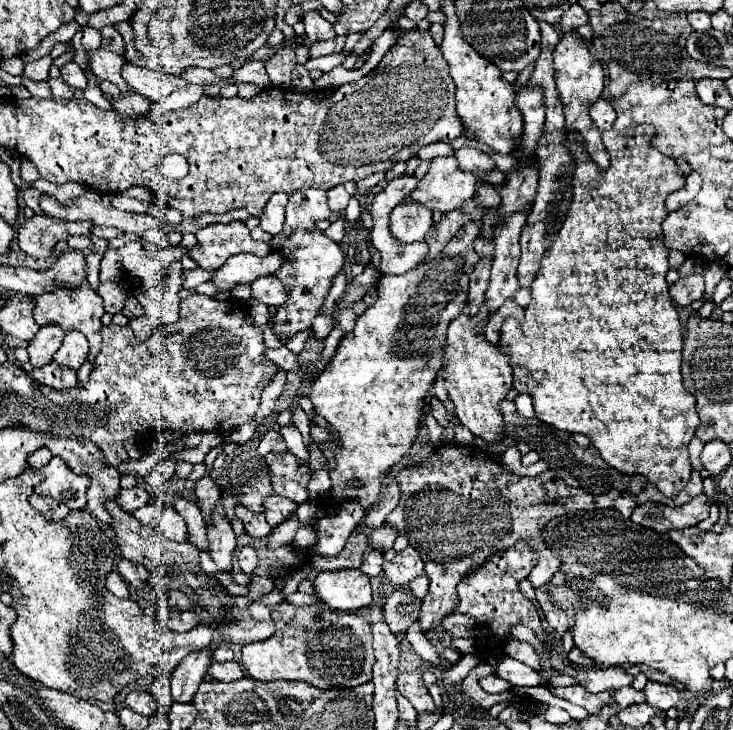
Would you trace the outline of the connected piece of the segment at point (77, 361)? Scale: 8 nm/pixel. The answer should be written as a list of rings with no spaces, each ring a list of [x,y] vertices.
[[[65,333],[63,345],[59,347],[59,351],[53,355],[53,361],[57,361],[63,367],[71,367],[71,369],[79,369],[83,365],[83,361],[87,359],[87,339],[83,339],[83,333]]]

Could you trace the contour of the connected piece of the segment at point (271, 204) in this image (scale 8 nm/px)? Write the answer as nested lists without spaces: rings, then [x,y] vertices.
[[[273,193],[271,201],[267,201],[263,213],[259,215],[261,219],[261,229],[271,233],[271,235],[277,235],[283,227],[283,221],[285,221],[285,205],[289,201],[289,195],[287,193]]]

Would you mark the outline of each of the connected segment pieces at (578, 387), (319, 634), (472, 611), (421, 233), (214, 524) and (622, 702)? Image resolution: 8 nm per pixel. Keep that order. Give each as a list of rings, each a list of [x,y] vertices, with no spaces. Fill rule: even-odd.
[[[649,125],[635,127],[631,135],[615,135],[615,131],[603,133],[605,149],[611,155],[611,165],[607,171],[599,171],[599,167],[589,161],[589,155],[585,149],[585,141],[579,135],[571,135],[567,139],[567,145],[571,147],[577,169],[575,169],[575,185],[573,185],[573,203],[569,207],[569,215],[559,231],[559,237],[555,245],[545,253],[543,265],[537,273],[535,283],[531,285],[531,303],[525,309],[525,317],[521,321],[507,319],[501,327],[501,349],[509,355],[509,365],[513,369],[513,385],[519,389],[519,393],[529,393],[533,399],[535,415],[543,421],[553,425],[561,431],[571,433],[583,433],[591,439],[591,445],[599,451],[603,461],[607,461],[611,467],[619,469],[625,475],[643,475],[649,483],[653,483],[665,497],[675,497],[679,491],[685,489],[689,475],[691,475],[691,463],[689,463],[689,451],[687,445],[695,437],[695,429],[699,427],[699,417],[695,409],[695,399],[681,383],[681,363],[683,348],[683,327],[681,325],[676,305],[673,305],[669,297],[669,285],[665,281],[665,273],[669,269],[667,253],[669,249],[663,245],[663,231],[661,223],[667,217],[665,199],[683,187],[683,173],[675,165],[675,161],[655,147],[651,147],[653,129]]]
[[[281,603],[273,609],[273,619],[277,625],[277,631],[261,643],[249,643],[241,649],[241,661],[249,677],[257,681],[275,681],[275,679],[289,679],[289,681],[307,681],[313,687],[319,689],[345,689],[345,687],[357,687],[367,681],[371,681],[371,667],[375,661],[373,647],[371,647],[371,625],[365,617],[355,613],[335,613],[331,609],[325,609],[323,603],[309,605],[309,607],[291,607],[289,603]],[[347,615],[347,623],[341,619]]]
[[[519,541],[515,547],[509,547],[497,555],[493,555],[481,567],[475,567],[475,571],[471,575],[463,577],[461,583],[457,585],[459,603],[455,605],[453,613],[461,613],[461,615],[467,615],[477,621],[479,637],[475,637],[475,641],[479,643],[477,655],[481,659],[505,655],[503,647],[507,641],[513,639],[511,629],[517,625],[525,625],[525,627],[533,629],[541,643],[547,641],[547,633],[543,633],[543,629],[541,629],[541,621],[539,621],[539,613],[537,613],[535,605],[531,603],[531,599],[527,599],[519,591],[519,581],[523,581],[529,575],[531,567],[535,563],[537,563],[537,553],[527,543]],[[489,641],[493,641],[493,645],[489,645]]]
[[[401,203],[393,209],[391,219],[389,219],[389,229],[391,235],[397,241],[403,243],[415,243],[415,241],[423,241],[429,233],[429,229],[433,227],[431,221],[431,211],[425,207],[419,207],[415,203]],[[393,215],[401,215],[403,219],[397,221],[397,225],[393,225]]]
[[[213,513],[211,521],[207,523],[207,543],[209,543],[209,555],[215,561],[217,569],[221,573],[231,573],[231,555],[235,551],[235,533],[231,529],[231,523]]]
[[[621,687],[615,691],[615,701],[619,703],[621,709],[627,709],[631,705],[639,705],[639,703],[645,703],[645,697],[641,691],[635,691],[631,687]]]

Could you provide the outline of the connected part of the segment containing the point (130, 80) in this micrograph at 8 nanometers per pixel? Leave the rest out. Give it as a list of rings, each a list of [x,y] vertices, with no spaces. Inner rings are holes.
[[[129,61],[123,63],[121,77],[125,79],[125,83],[131,89],[151,97],[157,103],[165,101],[173,93],[173,89],[179,89],[179,87],[187,85],[187,81],[177,77],[177,75],[163,75],[163,73],[153,71],[153,69],[137,67],[137,65],[129,63]]]

